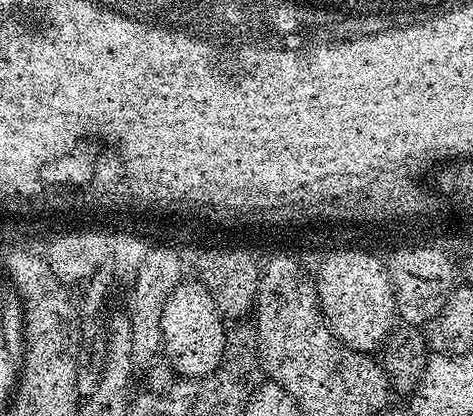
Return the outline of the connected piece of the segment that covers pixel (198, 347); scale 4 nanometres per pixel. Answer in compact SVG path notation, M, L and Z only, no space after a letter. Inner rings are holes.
M184 279L171 291L162 313L163 353L177 375L204 375L215 371L225 357L227 325L211 291L200 279Z

